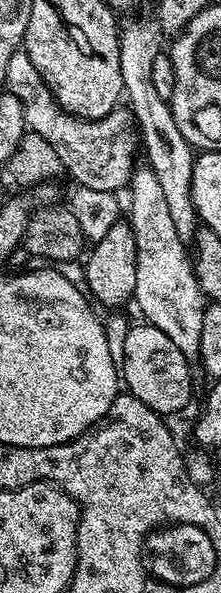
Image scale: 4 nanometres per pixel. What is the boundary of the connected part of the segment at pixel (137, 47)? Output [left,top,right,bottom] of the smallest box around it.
[119,19,197,241]

